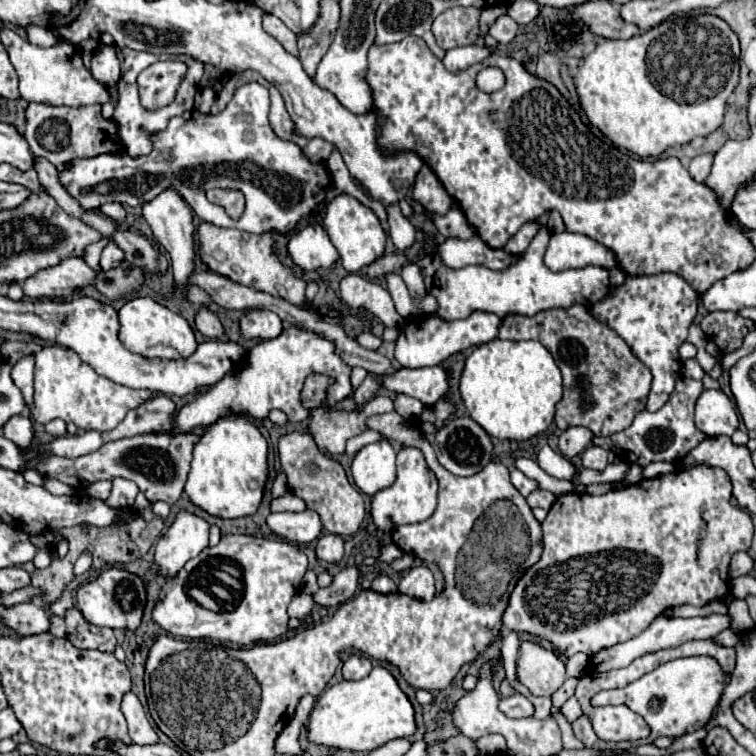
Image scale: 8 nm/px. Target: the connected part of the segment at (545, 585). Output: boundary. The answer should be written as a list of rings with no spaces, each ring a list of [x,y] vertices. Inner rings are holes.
[[[702,464],[702,466],[694,466],[690,470],[678,470],[678,472],[672,472],[672,474],[664,474],[664,476],[652,478],[652,480],[640,480],[640,482],[636,482],[632,486],[626,486],[626,488],[620,488],[620,490],[610,490],[610,492],[606,492],[602,496],[590,496],[590,494],[576,494],[576,492],[572,492],[572,494],[556,498],[556,502],[552,504],[546,520],[542,522],[544,552],[542,552],[538,564],[534,564],[534,568],[528,568],[522,574],[522,580],[518,580],[518,584],[514,586],[514,592],[510,594],[506,612],[502,614],[504,628],[516,630],[516,632],[536,634],[536,636],[552,642],[554,646],[558,646],[560,652],[564,652],[566,656],[574,656],[578,652],[594,656],[594,654],[598,654],[604,648],[616,646],[620,642],[626,642],[626,640],[638,636],[642,630],[646,630],[652,624],[652,620],[656,616],[664,614],[672,606],[684,606],[684,604],[706,606],[712,600],[720,600],[720,578],[722,578],[722,600],[724,600],[730,594],[730,588],[732,588],[730,560],[732,560],[732,556],[736,552],[746,552],[750,548],[752,536],[754,536],[752,516],[744,508],[732,506],[728,492],[732,492],[730,476],[726,476],[726,472],[722,472],[722,468],[710,468],[710,466]],[[706,508],[712,508],[712,542],[708,542],[708,536],[706,536],[706,528],[708,528]]]

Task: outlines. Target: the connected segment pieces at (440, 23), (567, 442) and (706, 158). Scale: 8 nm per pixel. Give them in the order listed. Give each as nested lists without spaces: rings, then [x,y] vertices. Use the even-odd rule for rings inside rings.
[[[456,6],[456,8],[442,12],[432,24],[436,42],[444,50],[478,42],[478,38],[480,38],[478,18],[480,18],[480,10],[474,6],[470,6],[470,8]]]
[[[574,426],[574,428],[568,428],[562,432],[558,446],[566,456],[576,456],[576,454],[582,454],[584,448],[588,448],[592,436],[594,434],[588,428]]]
[[[700,154],[700,156],[692,158],[688,172],[696,182],[704,182],[708,178],[710,168],[712,168],[712,158],[714,158],[714,154]]]

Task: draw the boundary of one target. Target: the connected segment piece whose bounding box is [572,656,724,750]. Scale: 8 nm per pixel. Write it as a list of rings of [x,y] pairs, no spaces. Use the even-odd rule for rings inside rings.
[[[690,656],[690,658],[678,658],[672,662],[666,662],[658,666],[656,670],[644,674],[640,680],[628,684],[626,688],[618,690],[602,690],[592,698],[592,706],[628,706],[636,714],[640,714],[652,734],[648,738],[636,741],[607,742],[603,741],[592,730],[590,720],[586,716],[580,716],[572,728],[576,738],[584,742],[586,748],[600,748],[600,750],[628,749],[630,747],[652,744],[658,736],[668,736],[668,738],[678,738],[688,732],[700,730],[712,716],[714,706],[720,700],[720,694],[724,690],[724,672],[718,666],[716,660],[708,656]]]

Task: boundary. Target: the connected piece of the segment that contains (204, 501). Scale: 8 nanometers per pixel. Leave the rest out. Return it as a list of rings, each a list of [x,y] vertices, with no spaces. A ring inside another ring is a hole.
[[[228,416],[206,428],[194,446],[192,470],[184,492],[210,516],[244,518],[258,512],[268,482],[268,444],[246,416]]]

